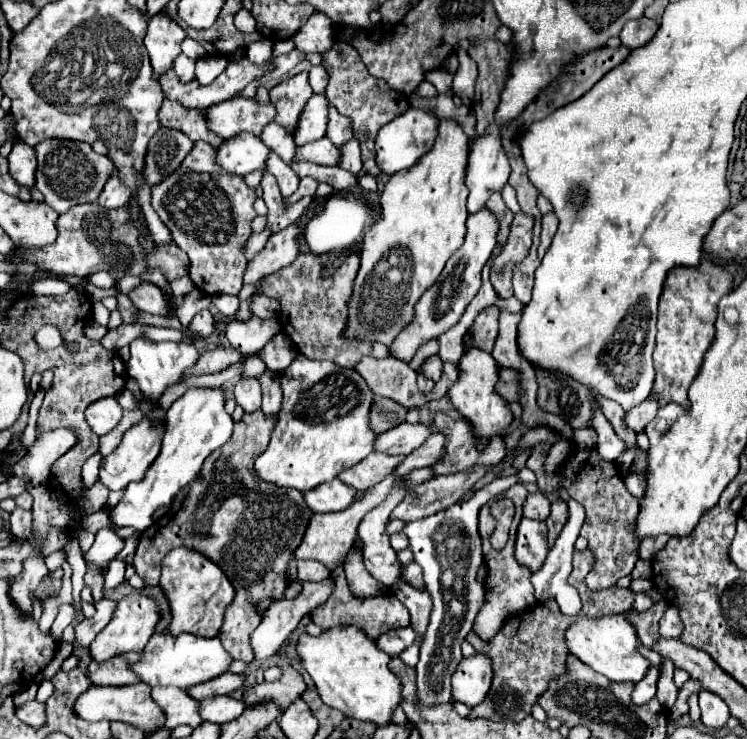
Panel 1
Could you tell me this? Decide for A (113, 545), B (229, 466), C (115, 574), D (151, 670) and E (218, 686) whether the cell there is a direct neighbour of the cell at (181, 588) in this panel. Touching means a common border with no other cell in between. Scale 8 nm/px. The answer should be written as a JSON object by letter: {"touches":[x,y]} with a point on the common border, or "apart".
{"A":"apart","B":{"touches":[211,561]},"C":"apart","D":{"touches":[191,633]},"E":"apart"}

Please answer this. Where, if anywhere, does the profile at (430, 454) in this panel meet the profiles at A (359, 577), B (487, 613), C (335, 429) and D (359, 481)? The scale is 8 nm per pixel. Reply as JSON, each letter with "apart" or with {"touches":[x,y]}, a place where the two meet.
{"A":"apart","B":"apart","C":"apart","D":{"touches":[397,465]}}

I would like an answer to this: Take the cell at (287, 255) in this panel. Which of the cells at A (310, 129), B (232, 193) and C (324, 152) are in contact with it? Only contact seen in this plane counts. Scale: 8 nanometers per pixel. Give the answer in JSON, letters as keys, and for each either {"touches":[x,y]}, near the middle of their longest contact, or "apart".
{"A":"apart","B":{"touches":[243,272]},"C":"apart"}

